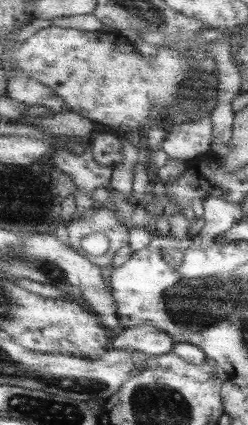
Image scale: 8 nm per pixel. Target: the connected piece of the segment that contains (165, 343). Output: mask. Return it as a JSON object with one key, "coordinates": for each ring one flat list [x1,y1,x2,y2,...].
{"coordinates":[[138,324,110,336,108,347,138,351,150,358,170,352,174,344,173,339,165,331,153,325]]}

